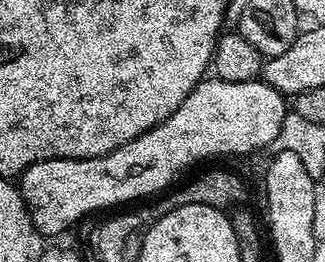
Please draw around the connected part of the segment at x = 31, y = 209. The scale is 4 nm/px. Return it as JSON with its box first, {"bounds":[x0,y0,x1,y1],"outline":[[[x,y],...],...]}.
{"bounds":[18,76,286,234],"outline":[[[212,76],[199,82],[190,92],[190,96],[182,100],[180,107],[169,118],[162,120],[142,136],[122,144],[122,148],[114,148],[114,152],[97,158],[51,158],[35,162],[20,171],[18,189],[24,198],[25,206],[28,207],[28,215],[32,217],[35,233],[60,234],[95,210],[111,211],[113,208],[123,207],[120,206],[123,202],[132,202],[135,198],[148,200],[167,191],[173,185],[171,182],[191,162],[200,162],[203,158],[216,158],[219,154],[248,154],[251,150],[262,149],[263,146],[271,147],[284,121],[286,98],[273,86],[266,85],[263,80],[223,82],[221,78]]]}

